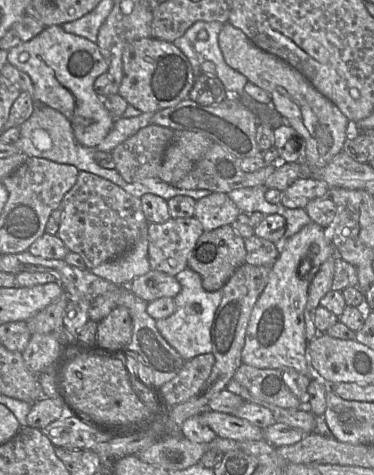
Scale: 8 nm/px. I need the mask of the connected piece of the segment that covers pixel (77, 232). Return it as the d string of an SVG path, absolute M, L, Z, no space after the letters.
M79 171L75 185L65 194L62 203L57 236L70 251L83 258L88 270L127 253L139 236L145 235L145 228L149 225L139 198L89 172Z

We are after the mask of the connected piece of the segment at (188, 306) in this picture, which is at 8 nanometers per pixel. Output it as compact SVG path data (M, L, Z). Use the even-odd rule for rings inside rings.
M188 267L179 272L175 278L181 285L181 291L173 298L175 311L169 317L157 320L156 326L165 340L185 361L188 361L198 355L212 353L211 325L223 296L221 290L206 291L200 275ZM195 304L201 307L200 312L195 311Z

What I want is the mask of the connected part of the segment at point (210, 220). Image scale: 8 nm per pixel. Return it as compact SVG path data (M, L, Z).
M212 192L196 201L195 218L208 232L224 225L231 225L240 210L227 193Z

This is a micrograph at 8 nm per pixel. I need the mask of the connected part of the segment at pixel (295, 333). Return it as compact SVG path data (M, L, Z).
M315 222L279 245L279 256L271 265L268 283L255 303L246 330L242 363L261 369L294 368L310 379L318 378L309 364L304 310L308 288L321 265L334 255L328 231Z

